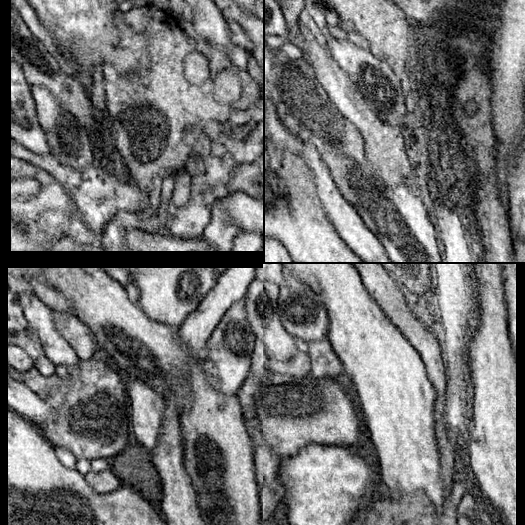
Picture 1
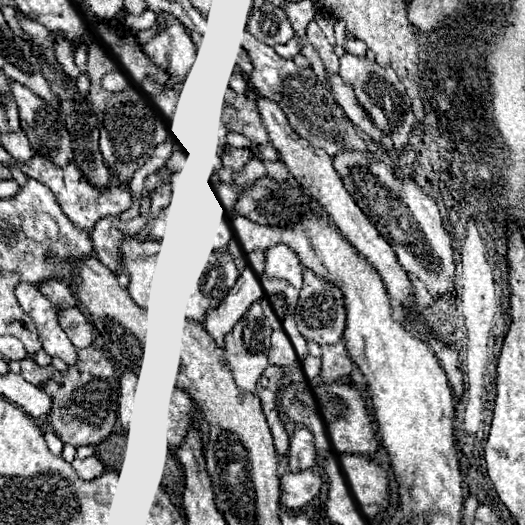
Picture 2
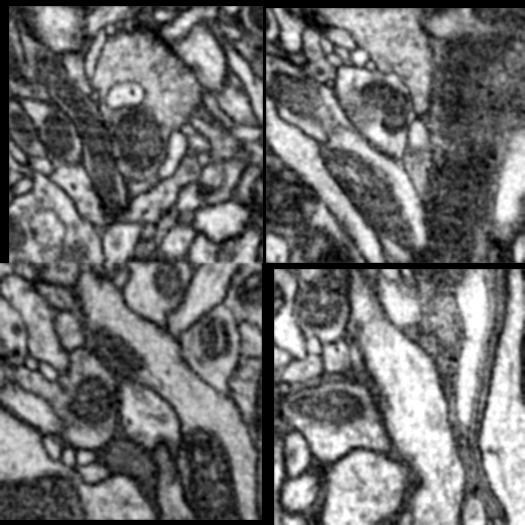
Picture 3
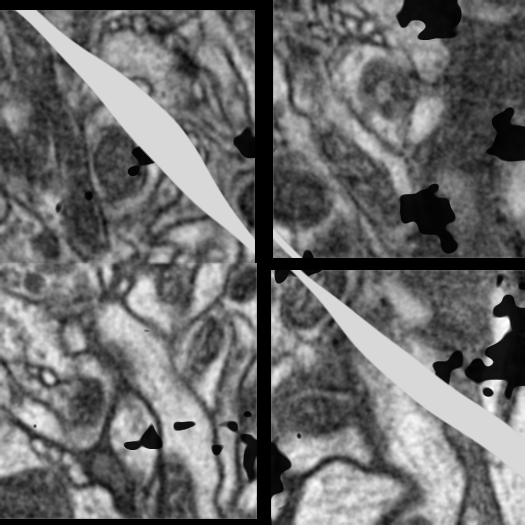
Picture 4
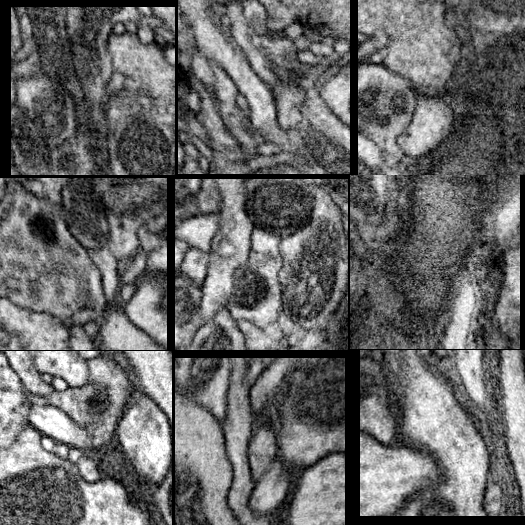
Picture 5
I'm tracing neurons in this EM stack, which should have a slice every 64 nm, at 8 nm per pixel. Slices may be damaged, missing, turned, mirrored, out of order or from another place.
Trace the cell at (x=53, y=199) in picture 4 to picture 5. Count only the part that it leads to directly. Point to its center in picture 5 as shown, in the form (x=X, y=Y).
(x=72, y=168)

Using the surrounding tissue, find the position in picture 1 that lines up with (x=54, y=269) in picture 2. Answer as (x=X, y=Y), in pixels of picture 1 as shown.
(x=58, y=279)

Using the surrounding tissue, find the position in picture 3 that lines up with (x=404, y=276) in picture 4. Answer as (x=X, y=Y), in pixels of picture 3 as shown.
(x=401, y=277)

